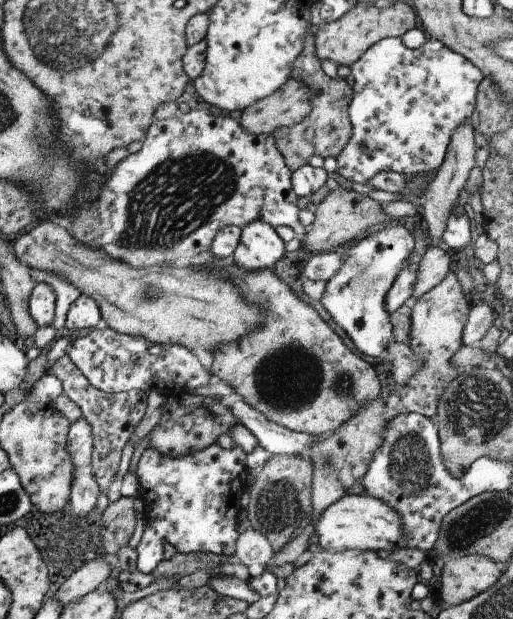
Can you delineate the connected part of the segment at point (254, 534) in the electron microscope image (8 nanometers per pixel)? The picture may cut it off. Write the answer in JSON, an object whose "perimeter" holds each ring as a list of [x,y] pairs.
{"perimeter":[[[250,527],[239,535],[234,559],[246,567],[266,566],[271,561],[274,551],[270,540],[257,529]]]}

